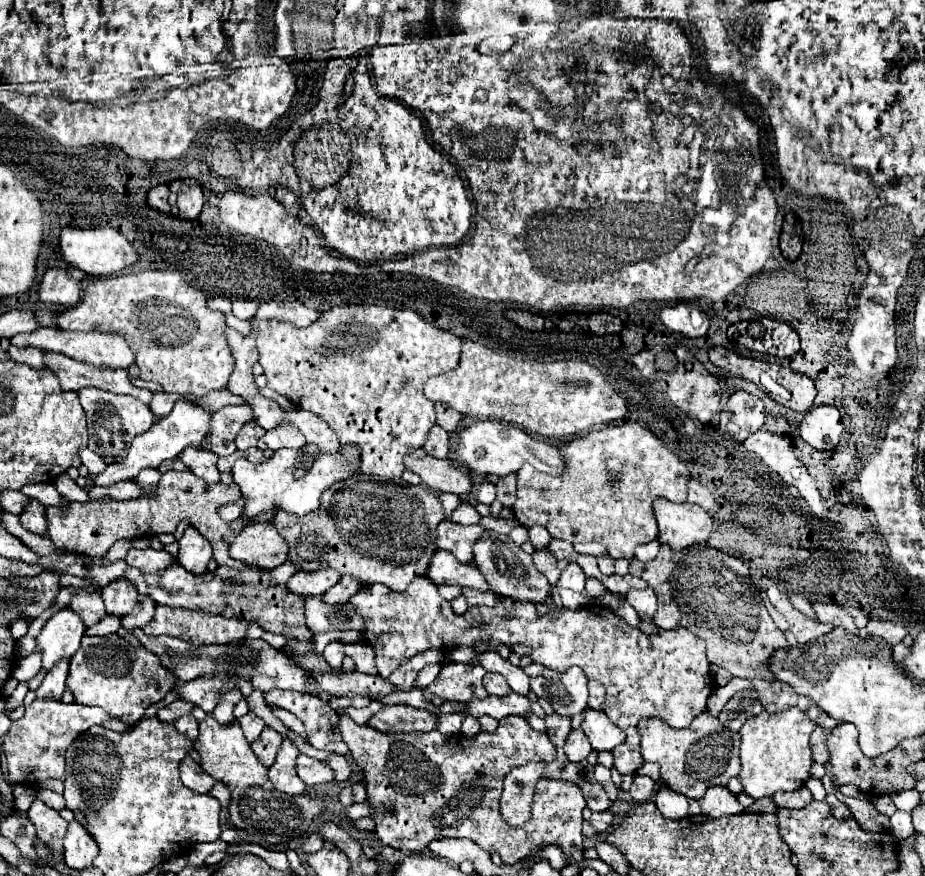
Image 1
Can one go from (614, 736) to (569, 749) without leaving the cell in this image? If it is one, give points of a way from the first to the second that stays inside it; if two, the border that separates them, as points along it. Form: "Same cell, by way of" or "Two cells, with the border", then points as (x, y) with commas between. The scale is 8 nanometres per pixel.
Two cells, with the border (580, 728), (584, 732), (584, 735), (589, 739), (590, 745), (592, 746), (593, 750)

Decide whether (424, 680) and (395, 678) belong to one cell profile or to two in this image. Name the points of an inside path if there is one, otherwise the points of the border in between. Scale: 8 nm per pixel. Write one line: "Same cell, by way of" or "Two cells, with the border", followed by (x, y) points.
Two cells, with the border (415, 688), (416, 677), (418, 676), (418, 673), (424, 667), (426, 667), (426, 665), (438, 663), (442, 664)

